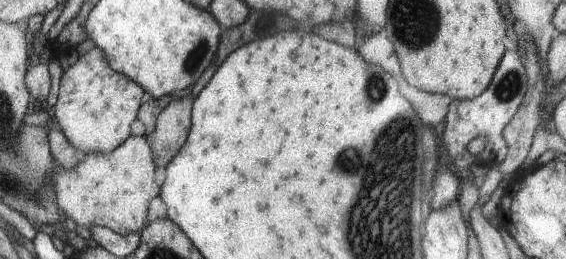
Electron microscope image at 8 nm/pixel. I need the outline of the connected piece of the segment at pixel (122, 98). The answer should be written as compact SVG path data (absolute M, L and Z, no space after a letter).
M96 46L63 72L59 96L53 106L54 115L64 135L77 150L84 154L109 154L131 136L130 125L147 96L141 85L114 71L104 50Z

